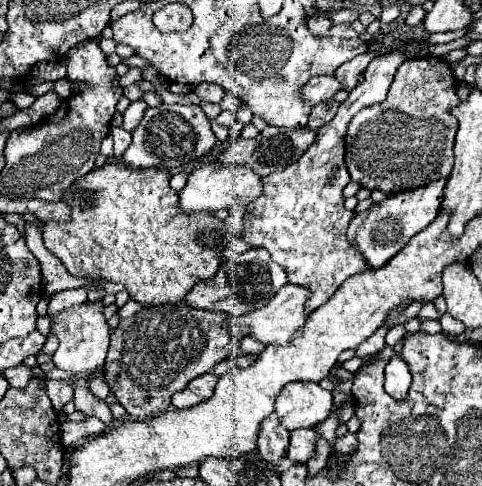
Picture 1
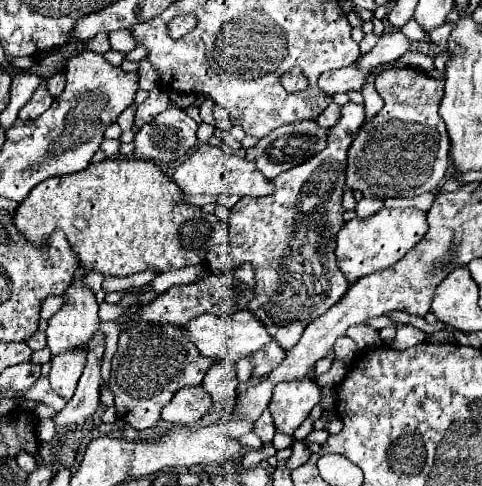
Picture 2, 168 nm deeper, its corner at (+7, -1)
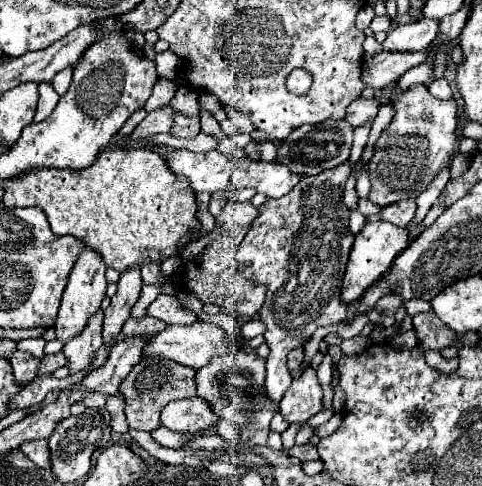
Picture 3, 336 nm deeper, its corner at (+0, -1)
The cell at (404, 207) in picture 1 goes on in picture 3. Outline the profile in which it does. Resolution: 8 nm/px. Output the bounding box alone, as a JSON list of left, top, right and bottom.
[343,221,409,303]

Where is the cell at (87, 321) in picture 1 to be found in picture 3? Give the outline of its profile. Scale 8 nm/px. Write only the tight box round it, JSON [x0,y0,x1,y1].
[55,247,107,343]

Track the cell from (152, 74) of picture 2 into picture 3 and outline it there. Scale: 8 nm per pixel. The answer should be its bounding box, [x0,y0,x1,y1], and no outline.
[155,51,179,79]

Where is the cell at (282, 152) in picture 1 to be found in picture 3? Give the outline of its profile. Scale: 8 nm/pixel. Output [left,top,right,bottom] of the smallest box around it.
[277,121,353,175]

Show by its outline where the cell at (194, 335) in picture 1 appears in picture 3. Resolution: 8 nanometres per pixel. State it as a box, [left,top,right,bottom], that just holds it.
[119,357,195,431]

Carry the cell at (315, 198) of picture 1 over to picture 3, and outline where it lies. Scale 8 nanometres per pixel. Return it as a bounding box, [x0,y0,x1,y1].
[235,161,353,405]

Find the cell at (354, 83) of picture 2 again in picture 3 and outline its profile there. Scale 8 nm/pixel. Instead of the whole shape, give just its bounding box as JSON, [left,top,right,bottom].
[361,51,425,91]

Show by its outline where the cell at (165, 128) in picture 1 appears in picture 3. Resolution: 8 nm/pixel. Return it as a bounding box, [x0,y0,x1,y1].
[171,113,201,139]

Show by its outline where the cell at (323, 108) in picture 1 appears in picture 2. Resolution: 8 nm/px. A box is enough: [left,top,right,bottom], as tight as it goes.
[316,103,340,129]

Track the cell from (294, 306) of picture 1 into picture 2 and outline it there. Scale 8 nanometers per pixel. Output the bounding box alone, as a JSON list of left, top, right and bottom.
[182,311,272,363]

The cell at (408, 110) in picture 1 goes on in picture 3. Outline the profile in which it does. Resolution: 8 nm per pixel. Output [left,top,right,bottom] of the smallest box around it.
[369,83,457,207]

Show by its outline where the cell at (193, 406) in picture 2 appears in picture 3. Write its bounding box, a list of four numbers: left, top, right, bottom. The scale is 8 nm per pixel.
[161,397,217,433]

